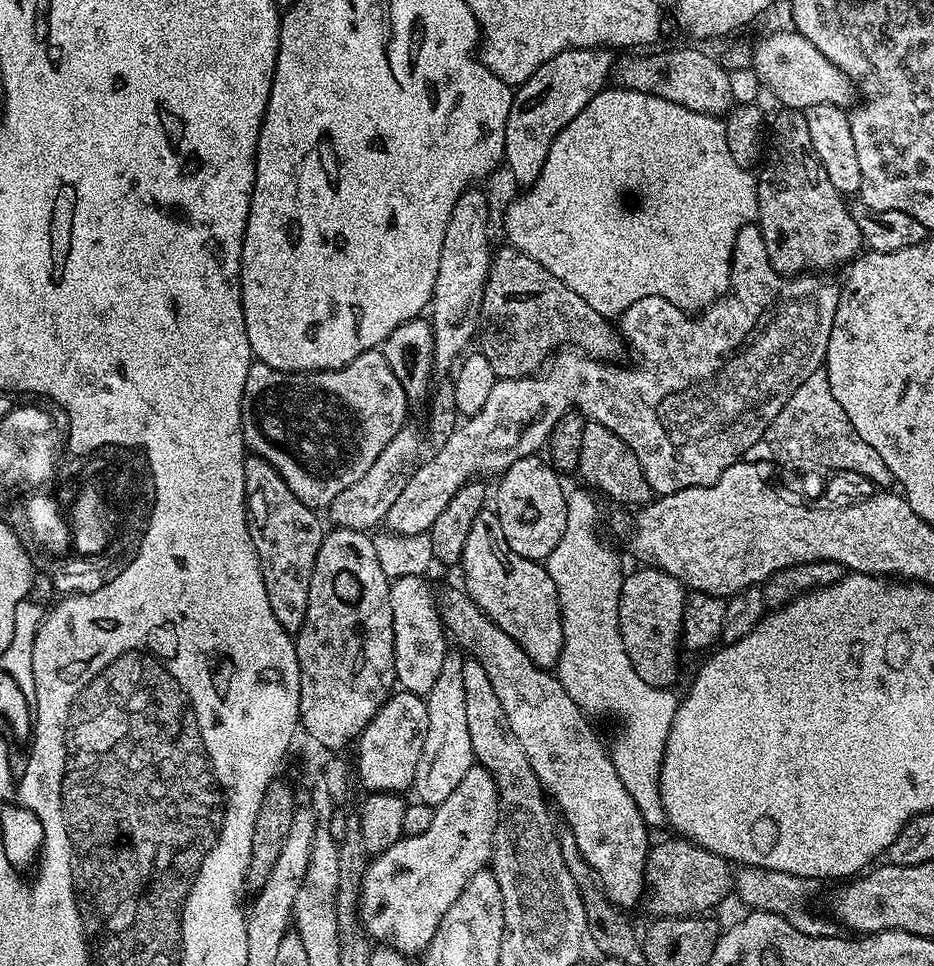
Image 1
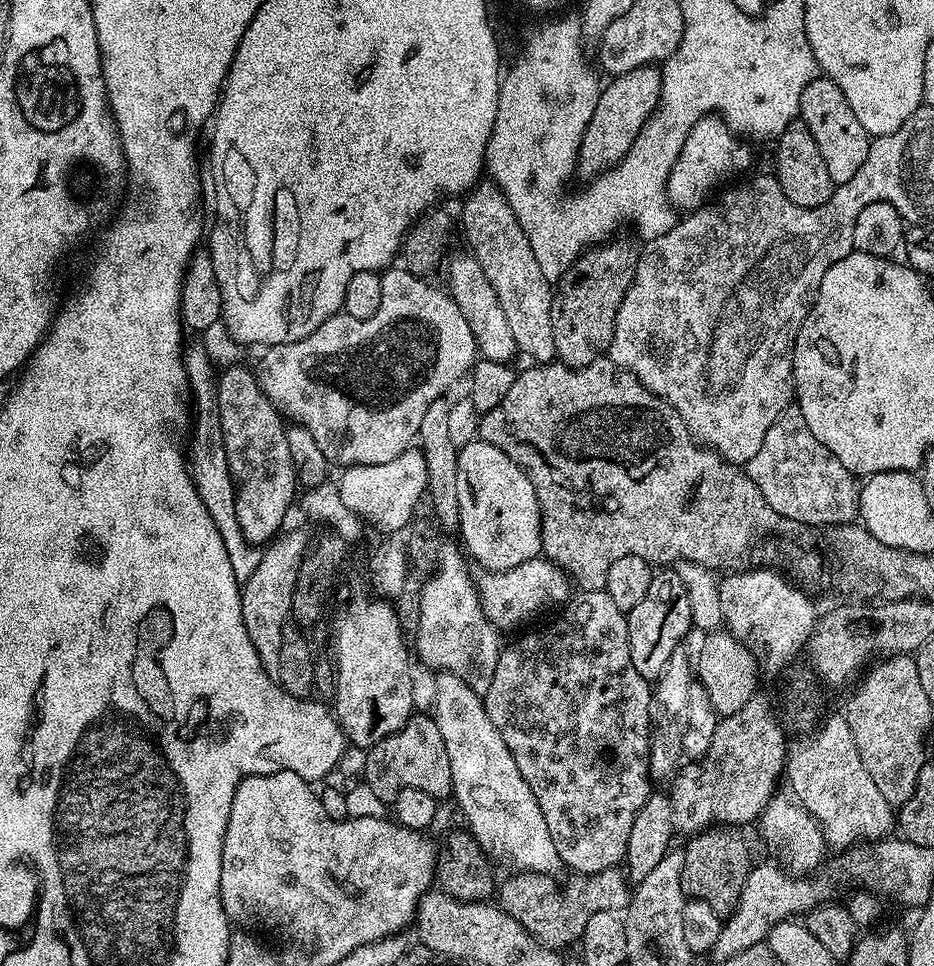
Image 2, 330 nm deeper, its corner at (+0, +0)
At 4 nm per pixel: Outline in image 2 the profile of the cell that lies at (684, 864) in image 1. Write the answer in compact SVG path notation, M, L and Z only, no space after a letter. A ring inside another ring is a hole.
M619 867L606 868L601 872L569 875L564 888L559 888L551 875L520 870L509 880L499 881L499 907L514 918L540 944L553 950L564 950L567 944L579 941L587 919L599 911L619 913L627 909L630 899L630 884Z

